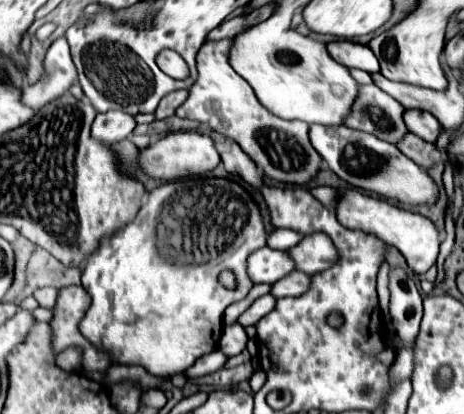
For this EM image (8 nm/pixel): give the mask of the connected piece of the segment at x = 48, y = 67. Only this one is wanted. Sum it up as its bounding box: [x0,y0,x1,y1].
[23,37,77,111]

